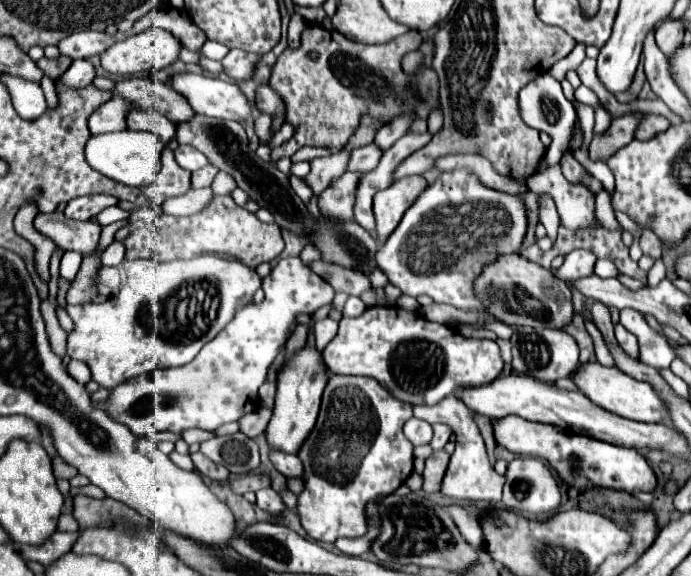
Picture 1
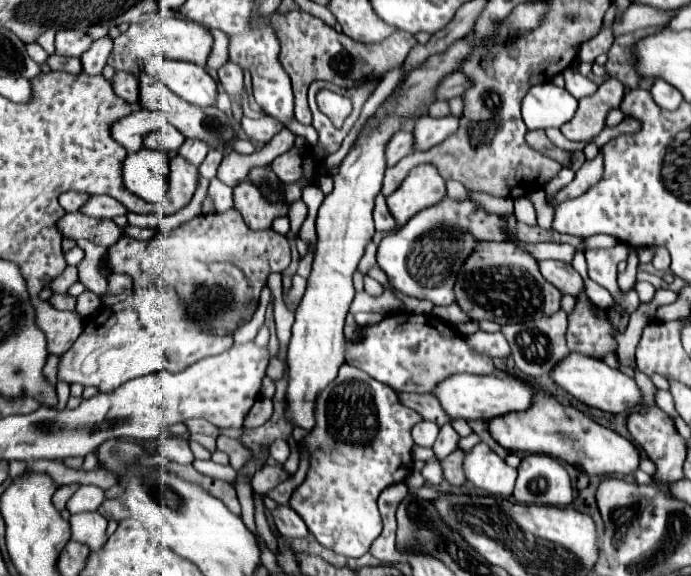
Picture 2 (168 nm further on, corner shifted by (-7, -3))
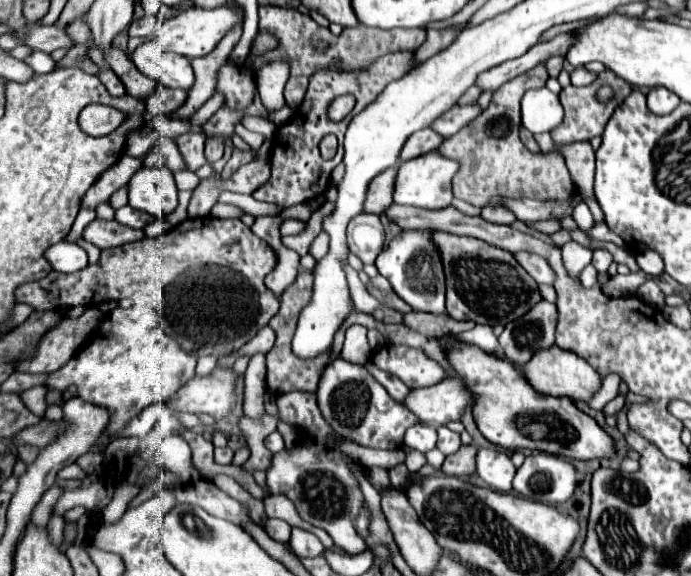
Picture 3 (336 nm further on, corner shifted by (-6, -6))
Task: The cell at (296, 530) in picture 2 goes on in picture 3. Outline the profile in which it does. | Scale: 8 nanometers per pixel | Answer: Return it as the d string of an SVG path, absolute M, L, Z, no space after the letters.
M292 529L290 547L298 557L318 557L318 555L324 553L324 547L316 539L316 535L312 535L304 529Z

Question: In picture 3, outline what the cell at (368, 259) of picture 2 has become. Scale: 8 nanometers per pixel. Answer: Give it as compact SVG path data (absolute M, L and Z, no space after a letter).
M362 213L350 221L348 247L362 263L374 263L384 247L384 225L378 215Z

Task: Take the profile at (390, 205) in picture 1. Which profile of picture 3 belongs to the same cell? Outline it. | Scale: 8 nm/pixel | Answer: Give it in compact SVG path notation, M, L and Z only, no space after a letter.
M428 151L418 159L410 159L398 167L396 187L394 187L394 203L412 205L422 209L444 209L452 201L452 177L456 175L460 163L456 159L448 159L440 155L440 151Z

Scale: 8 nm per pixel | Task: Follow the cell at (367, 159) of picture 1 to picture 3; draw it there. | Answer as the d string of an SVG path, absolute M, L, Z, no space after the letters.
M426 127L422 131L416 131L402 147L402 153L400 153L400 161L408 161L408 159L414 159L418 155L424 155L428 151L434 151L442 145L442 137L436 135L436 131L432 127Z

